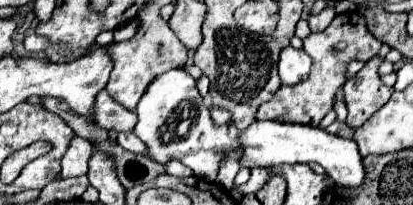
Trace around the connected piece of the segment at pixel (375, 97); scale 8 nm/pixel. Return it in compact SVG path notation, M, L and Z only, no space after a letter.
M374 55L368 59L352 79L346 81L344 93L346 93L346 105L348 105L348 117L346 123L350 127L364 125L372 113L376 113L380 107L384 107L394 93L390 87L384 87L378 75L378 67L382 65L384 57Z

